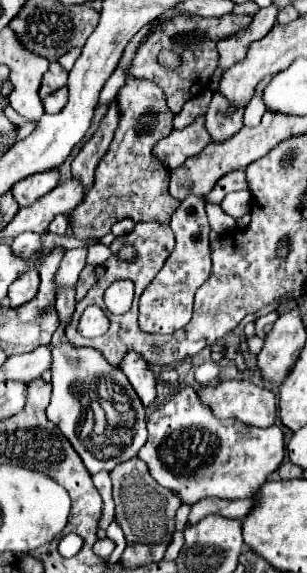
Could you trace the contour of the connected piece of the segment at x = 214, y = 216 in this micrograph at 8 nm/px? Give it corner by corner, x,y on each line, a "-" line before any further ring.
206,202
206,214
208,214
208,222
210,222
210,228
214,232
230,232
236,228
236,220
230,218
228,214
222,212
222,208
218,204
210,204

